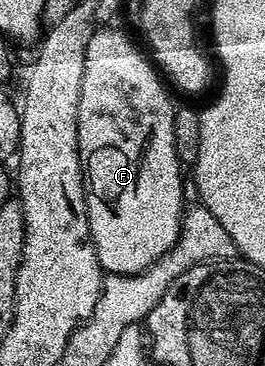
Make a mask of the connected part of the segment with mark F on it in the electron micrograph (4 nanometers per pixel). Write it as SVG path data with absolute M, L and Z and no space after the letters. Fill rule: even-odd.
M113 26L94 27L87 42L83 90L79 90L77 107L77 145L81 173L85 175L89 229L101 267L114 276L134 276L146 272L154 262L163 258L163 254L167 254L167 250L171 250L171 246L175 246L187 201L181 189L183 165L175 154L175 103L165 89L166 81L144 51L141 53L119 29L109 27Z

